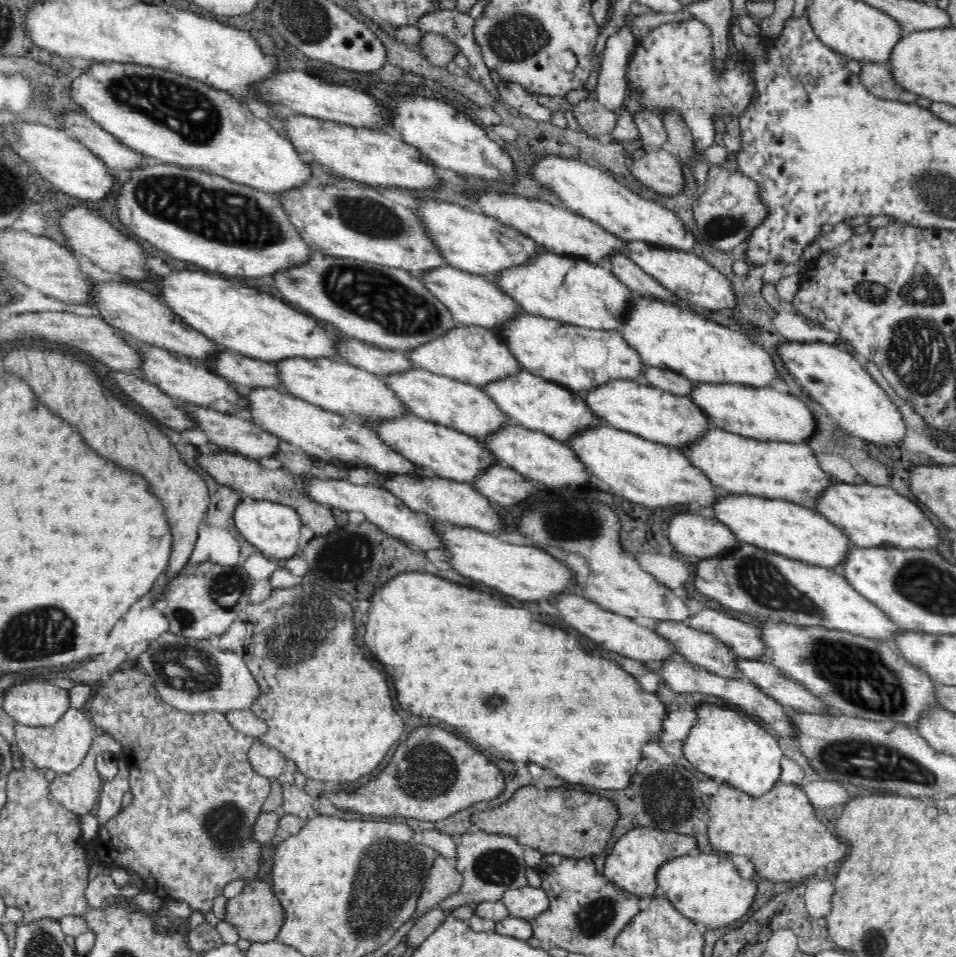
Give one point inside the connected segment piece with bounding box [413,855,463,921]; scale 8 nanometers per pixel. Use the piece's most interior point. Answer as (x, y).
(443, 879)

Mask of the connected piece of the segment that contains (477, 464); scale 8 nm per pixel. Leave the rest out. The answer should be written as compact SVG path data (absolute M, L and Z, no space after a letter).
M413 413L407 417L396 418L392 422L378 422L378 424L365 422L364 424L375 430L376 434L396 452L424 468L428 473L448 480L454 479L461 483L472 484L498 464L494 453L478 438L424 420Z

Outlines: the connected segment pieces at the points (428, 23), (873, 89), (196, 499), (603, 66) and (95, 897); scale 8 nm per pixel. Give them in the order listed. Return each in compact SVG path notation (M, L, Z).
M441 9L432 14L424 14L414 26L423 32L436 32L450 39L469 60L473 80L484 86L492 84L488 75L490 69L482 61L480 45L474 39L474 18L471 15L457 9Z
M863 63L857 73L861 86L866 87L872 95L884 100L900 101L901 103L915 103L918 95L910 91L901 90L889 76L889 68L883 63Z
M16 346L4 354L2 362L7 372L18 374L32 384L32 390L44 404L48 404L48 408L56 408L68 424L76 424L84 440L88 440L100 456L112 456L112 460L120 460L120 464L136 464L136 468L152 480L152 488L156 488L156 492L164 496L164 504L168 504L168 520L172 520L172 532L176 532L176 536L172 536L172 540L176 540L176 544L172 544L172 564L168 564L166 570L166 579L171 582L171 577L186 566L202 518L207 514L210 494L204 480L182 462L180 453L164 432L112 396L92 366L78 360L78 356L40 346Z
M626 24L620 28L620 32L610 34L606 40L594 91L597 100L606 108L617 107L624 96L625 54L634 39L629 24Z
M99 874L96 878L92 878L88 882L86 889L86 897L88 905L92 907L100 907L105 905L111 897L124 896L126 898L133 898L139 894L144 894L134 884L127 883L124 887L118 887L116 882L109 874Z

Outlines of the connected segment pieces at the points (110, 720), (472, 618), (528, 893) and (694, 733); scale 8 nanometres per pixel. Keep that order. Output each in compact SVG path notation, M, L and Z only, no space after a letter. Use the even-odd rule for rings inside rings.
M138 667L132 670L119 671L115 670L104 679L104 684L94 692L94 698L90 702L88 716L96 727L102 728L108 735L116 740L122 749L121 757L126 761L129 767L129 778L132 782L133 802L126 808L121 808L114 813L109 820L106 820L100 832L102 844L96 848L98 856L102 858L102 862L106 864L108 860L116 862L116 866L128 866L132 872L142 874L141 879L148 892L154 893L163 900L184 901L189 904L192 910L200 910L202 912L210 912L214 898L223 894L224 886L232 880L253 881L258 876L260 870L260 860L262 860L262 843L252 839L250 830L254 828L258 816L263 813L262 806L264 800L270 794L270 780L262 776L250 765L248 754L250 748L256 743L252 736L248 736L242 732L238 732L226 719L226 715L218 712L206 713L188 713L176 709L164 702L153 687L153 680L142 672Z
M420 572L400 574L400 576L392 578L388 584L384 584L382 596L374 596L370 600L370 612L368 612L366 632L364 632L366 648L384 666L388 678L392 680L392 684L396 688L398 702L408 712L418 708L418 700L422 700L422 702L428 700L428 704L434 704L436 710L440 708L438 718L442 722L454 726L460 732L462 738L468 738L468 740L476 742L476 746L480 746L480 750L484 750L484 754L488 756L500 757L513 762L530 760L528 763L534 762L534 764L544 766L545 770L546 768L554 770L552 773L560 776L568 783L583 784L584 786L603 788L604 790L622 790L622 788L626 788L630 784L630 778L636 772L638 760L642 758L642 744L648 742L648 740L654 740L654 738L662 738L662 719L668 709L656 693L644 691L636 678L626 673L614 660L606 660L606 658L600 658L600 656L590 656L590 654L586 654L586 650L574 646L578 642L584 642L584 640L576 640L574 634L568 634L564 630L558 630L558 628L552 628L548 624L542 624L542 622L534 620L532 612L528 612L524 608L514 608L514 606L510 606L506 600L502 600L498 596L482 594L478 590L470 590L466 586L458 586L458 584L448 582L448 580L440 580L438 576L420 574ZM492 696L502 696L504 702L492 706Z
M528 884L523 888L504 892L501 901L507 906L509 916L529 922L549 907L547 893L542 888L532 888Z
M702 702L694 710L698 720L683 740L683 752L696 770L712 778L722 778L731 787L756 798L766 794L779 781L784 755L777 737L766 727L758 726L746 713L712 703Z

